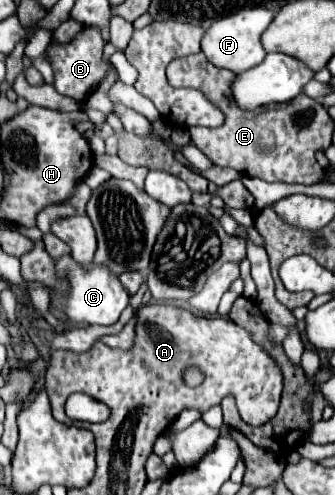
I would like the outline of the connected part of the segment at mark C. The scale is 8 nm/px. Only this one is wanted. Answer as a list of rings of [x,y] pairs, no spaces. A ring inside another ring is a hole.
[[[71,256],[59,258],[55,262],[55,268],[57,268],[57,274],[61,278],[69,278],[71,294],[65,298],[57,290],[53,290],[51,292],[51,302],[53,302],[53,306],[61,308],[63,314],[67,314],[69,320],[89,322],[89,324],[103,324],[103,326],[111,326],[119,320],[121,312],[129,304],[129,294],[121,286],[119,278],[109,272],[109,268],[95,266],[95,264],[93,266],[83,266],[83,264],[77,264]],[[65,270],[69,270],[69,274],[65,274]]]

